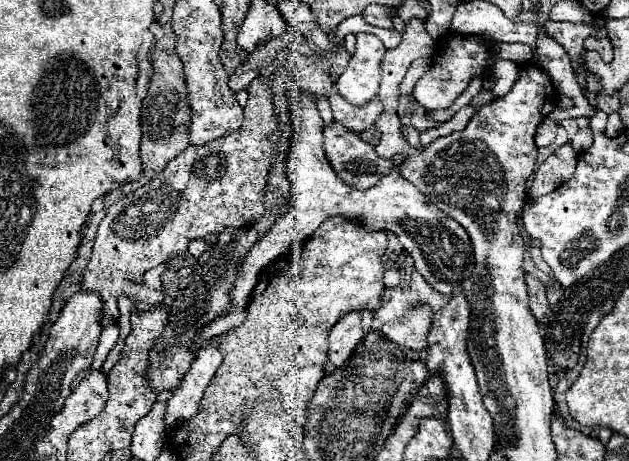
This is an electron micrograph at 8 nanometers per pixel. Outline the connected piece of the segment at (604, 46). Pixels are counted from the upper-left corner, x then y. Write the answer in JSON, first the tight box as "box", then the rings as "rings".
{"box":[584,30,612,60],"rings":[[[598,30],[596,36],[588,38],[588,40],[584,42],[584,48],[586,48],[586,50],[596,50],[604,60],[612,60],[612,44],[608,42],[606,30]]]}

